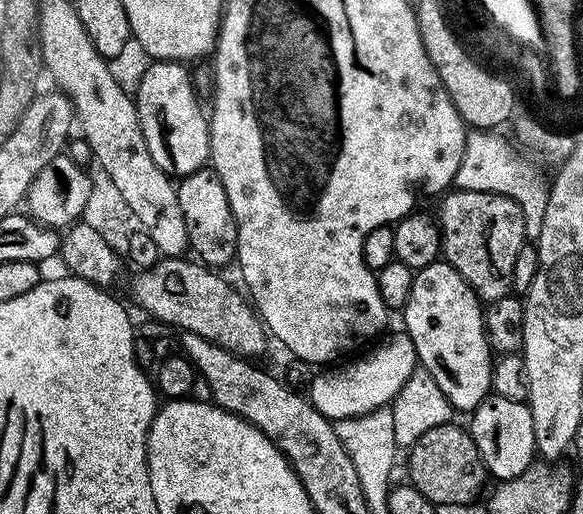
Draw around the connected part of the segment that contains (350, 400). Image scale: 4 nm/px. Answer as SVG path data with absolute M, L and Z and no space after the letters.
M399 331L396 337L382 341L371 347L376 349L368 348L364 357L356 356L351 359L356 361L348 360L346 363L316 372L319 374L312 379L311 393L309 392L312 407L331 422L335 422L346 417L363 416L375 409L390 406L398 392L405 387L406 381L416 371L417 358L413 339L406 331Z

